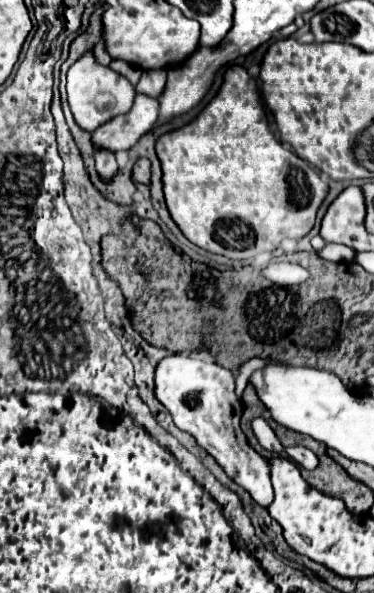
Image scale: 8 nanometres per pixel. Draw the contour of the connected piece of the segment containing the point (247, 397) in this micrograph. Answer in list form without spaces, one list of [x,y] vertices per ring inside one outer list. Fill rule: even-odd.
[[[246,386],[244,396],[242,396],[242,402],[244,402],[244,414],[242,414],[242,432],[246,434],[248,442],[250,442],[250,444],[256,448],[256,452],[260,452],[264,458],[268,458],[268,452],[266,452],[264,448],[260,448],[260,444],[258,444],[256,436],[252,434],[250,422],[252,422],[252,418],[256,418],[256,416],[262,416],[264,420],[268,420],[268,418],[270,418],[270,412],[268,412],[268,410],[264,408],[264,404],[258,400],[258,396],[256,396],[256,392],[254,392],[254,388],[252,388],[252,386]]]

